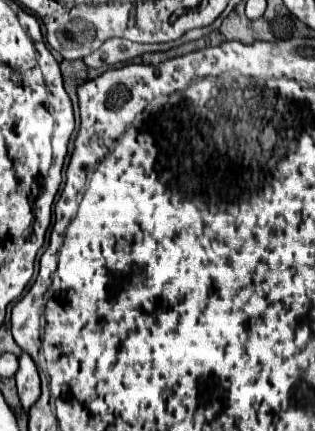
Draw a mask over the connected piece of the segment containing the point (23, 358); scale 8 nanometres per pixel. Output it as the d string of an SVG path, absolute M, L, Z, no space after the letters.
M28 353L20 355L20 369L16 373L16 385L18 385L18 395L22 401L22 407L28 413L28 409L40 397L40 375Z

